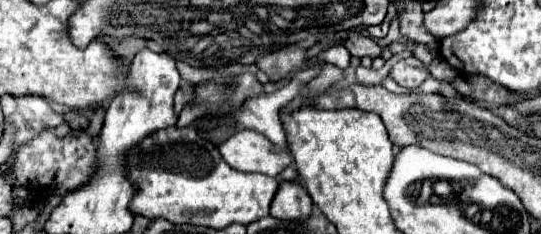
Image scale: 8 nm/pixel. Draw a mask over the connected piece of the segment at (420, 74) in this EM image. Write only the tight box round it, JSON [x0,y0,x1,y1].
[390,57,430,87]

